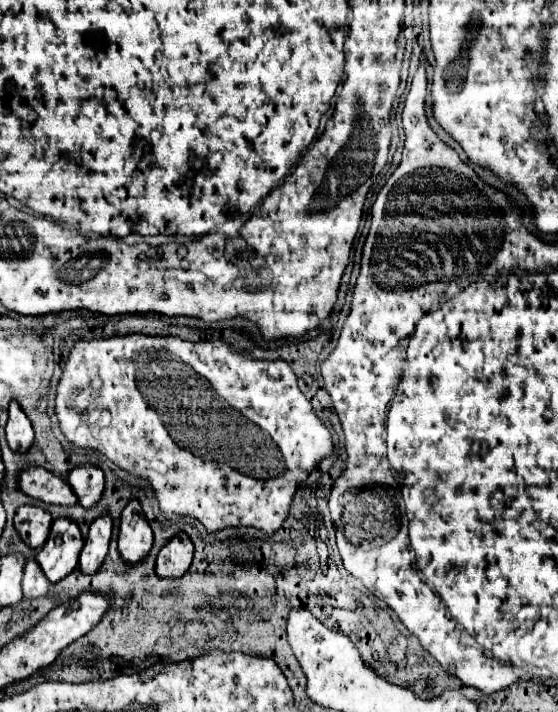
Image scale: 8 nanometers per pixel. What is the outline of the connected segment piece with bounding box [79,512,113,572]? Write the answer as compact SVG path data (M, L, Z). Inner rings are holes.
M107 512L91 522L85 548L79 558L83 572L95 572L95 568L99 568L99 564L103 562L103 556L107 554L111 532L113 532L113 520Z

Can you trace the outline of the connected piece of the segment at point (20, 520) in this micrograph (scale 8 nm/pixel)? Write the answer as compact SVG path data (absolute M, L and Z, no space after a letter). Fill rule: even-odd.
M21 506L15 514L15 528L19 536L31 546L41 548L49 536L51 528L51 514L39 506Z

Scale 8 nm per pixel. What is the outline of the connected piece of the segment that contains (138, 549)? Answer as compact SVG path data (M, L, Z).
M133 498L125 510L121 512L121 524L119 524L119 554L125 560L141 560L151 550L153 544L153 532L151 526L143 514L143 508L137 498Z

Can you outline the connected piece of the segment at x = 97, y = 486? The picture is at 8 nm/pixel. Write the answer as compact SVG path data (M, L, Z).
M81 464L73 466L67 474L69 486L75 490L79 502L87 508L93 506L103 492L103 470L95 464Z

